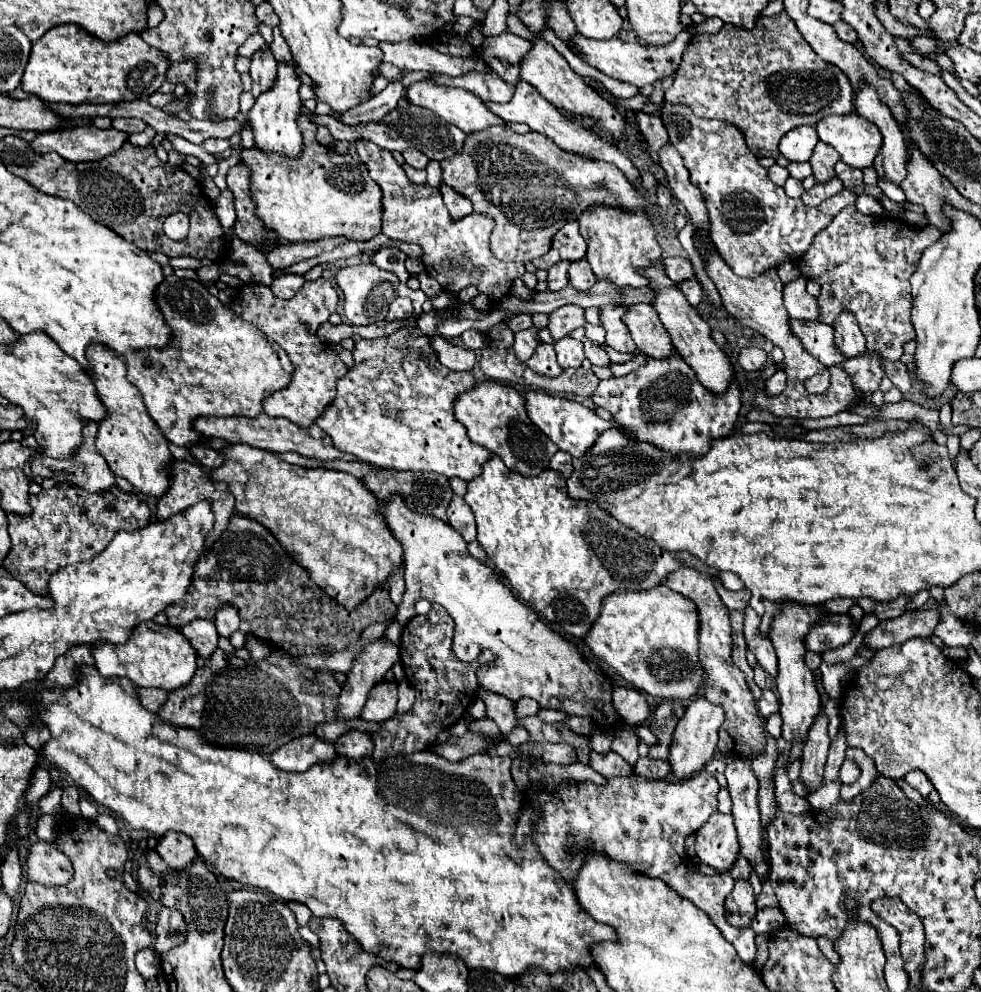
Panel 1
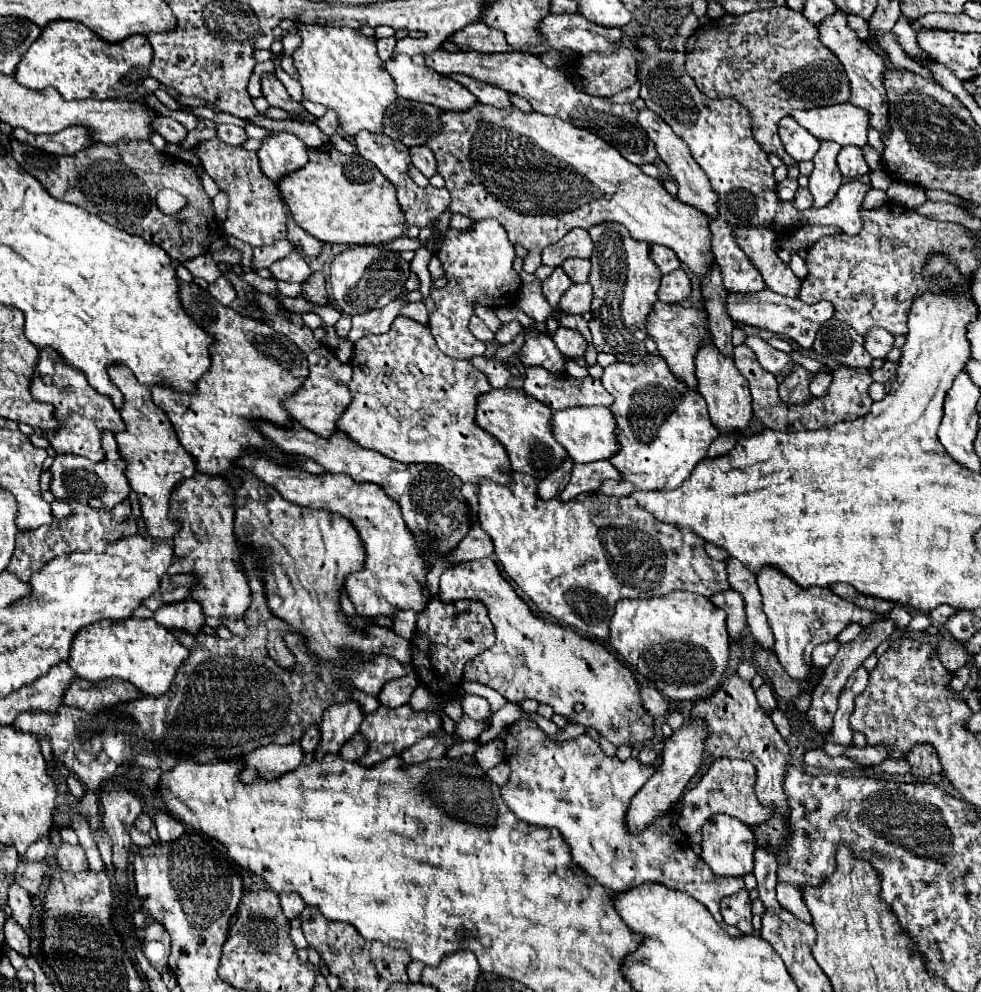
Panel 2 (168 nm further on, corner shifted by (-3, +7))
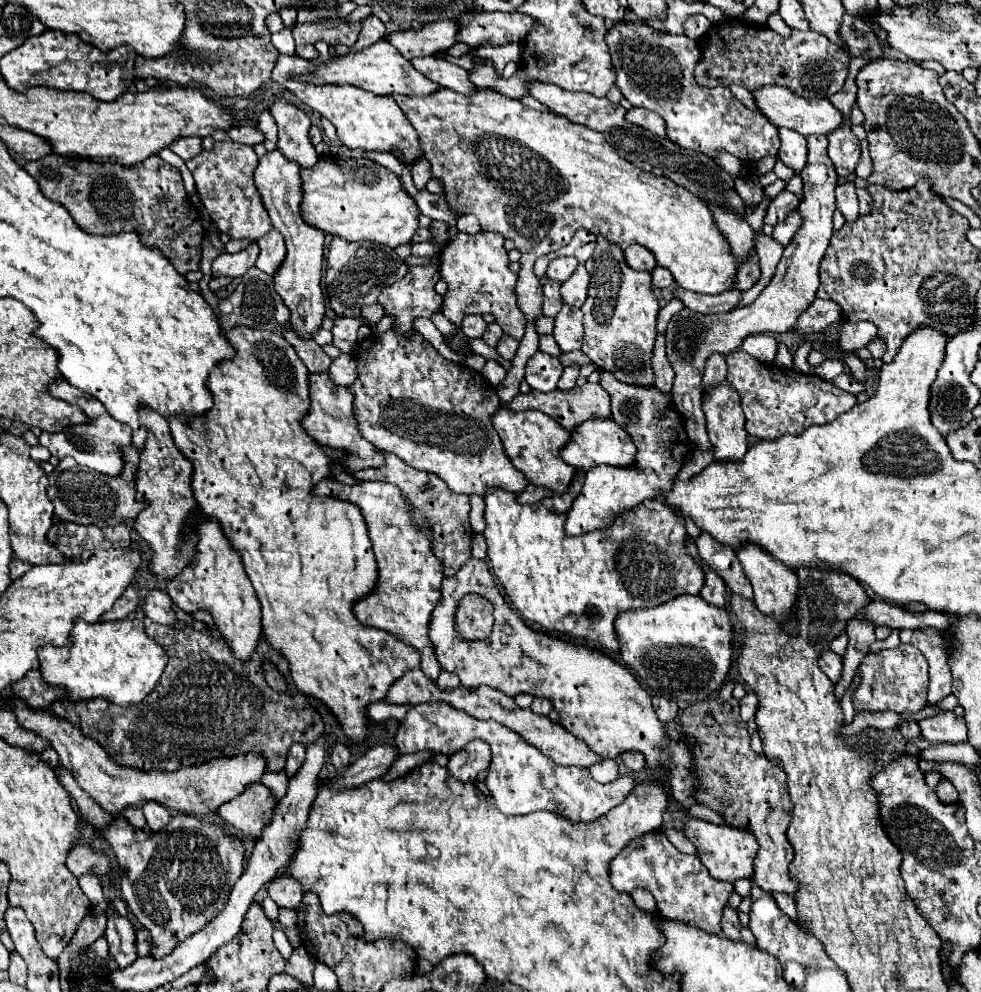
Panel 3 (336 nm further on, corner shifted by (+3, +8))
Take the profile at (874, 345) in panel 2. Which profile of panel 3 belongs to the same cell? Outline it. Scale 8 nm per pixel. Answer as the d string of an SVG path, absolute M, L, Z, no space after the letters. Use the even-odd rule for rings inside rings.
M844 322L838 344L844 352L852 352L856 348L864 348L872 338L876 338L876 326L870 322Z

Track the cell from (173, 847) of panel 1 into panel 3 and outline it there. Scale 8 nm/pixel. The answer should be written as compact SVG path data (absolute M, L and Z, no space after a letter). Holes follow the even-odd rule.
M146 802L142 806L142 810L144 810L146 822L148 822L152 832L158 832L160 828L164 828L170 822L170 812L162 804L158 804L158 802Z

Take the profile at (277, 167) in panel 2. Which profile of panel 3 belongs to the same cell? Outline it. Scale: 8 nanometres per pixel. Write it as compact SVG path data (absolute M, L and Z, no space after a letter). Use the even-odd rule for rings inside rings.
M278 150L268 152L260 158L260 164L254 172L256 188L262 194L262 202L268 210L268 216L278 232L282 232L286 240L286 260L278 266L274 274L274 288L284 300L286 308L290 308L290 328L302 338L312 340L312 334L320 330L324 318L324 296L320 288L322 278L322 252L324 252L324 232L306 224L300 214L302 202L302 180L298 172L298 164L286 160Z

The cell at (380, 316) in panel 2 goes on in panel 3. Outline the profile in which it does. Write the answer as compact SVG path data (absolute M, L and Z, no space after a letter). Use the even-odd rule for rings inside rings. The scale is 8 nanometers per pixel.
M336 318L334 320L334 328L332 328L332 344L348 354L350 348L356 344L356 332L360 328L360 324L364 324L362 318L352 320L352 318Z

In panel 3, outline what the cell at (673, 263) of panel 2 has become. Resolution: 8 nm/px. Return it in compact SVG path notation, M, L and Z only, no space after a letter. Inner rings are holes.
M638 244L626 248L624 256L626 256L626 264L630 264L630 268L634 268L638 272L652 272L656 268L656 260L654 260L652 252Z

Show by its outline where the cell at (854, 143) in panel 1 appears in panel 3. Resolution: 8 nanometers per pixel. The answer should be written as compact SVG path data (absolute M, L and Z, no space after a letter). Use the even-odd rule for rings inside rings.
M766 86L760 88L754 94L754 102L758 110L776 126L776 128L790 128L794 132L800 132L802 136L810 134L830 134L832 130L842 126L842 114L826 100L826 98L804 98L794 96L790 88L778 88L778 86Z

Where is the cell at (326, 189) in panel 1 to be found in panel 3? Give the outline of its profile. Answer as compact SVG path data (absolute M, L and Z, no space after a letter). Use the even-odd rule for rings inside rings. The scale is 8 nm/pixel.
M322 156L314 168L300 170L300 176L304 184L302 216L308 224L350 242L368 240L390 248L412 242L420 210L416 200L404 190L400 178L388 168L366 158L352 162Z

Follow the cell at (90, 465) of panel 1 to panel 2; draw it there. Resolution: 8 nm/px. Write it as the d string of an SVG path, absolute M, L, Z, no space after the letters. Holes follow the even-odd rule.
M118 447L112 455L106 453L104 461L100 461L100 463L92 463L92 461L88 461L84 457L76 457L76 455L56 455L56 459L50 467L50 473L52 473L50 489L52 489L54 497L72 499L72 501L96 507L96 509L112 509L116 503L128 499L128 493L130 493L130 485L124 475L124 461L118 453Z

